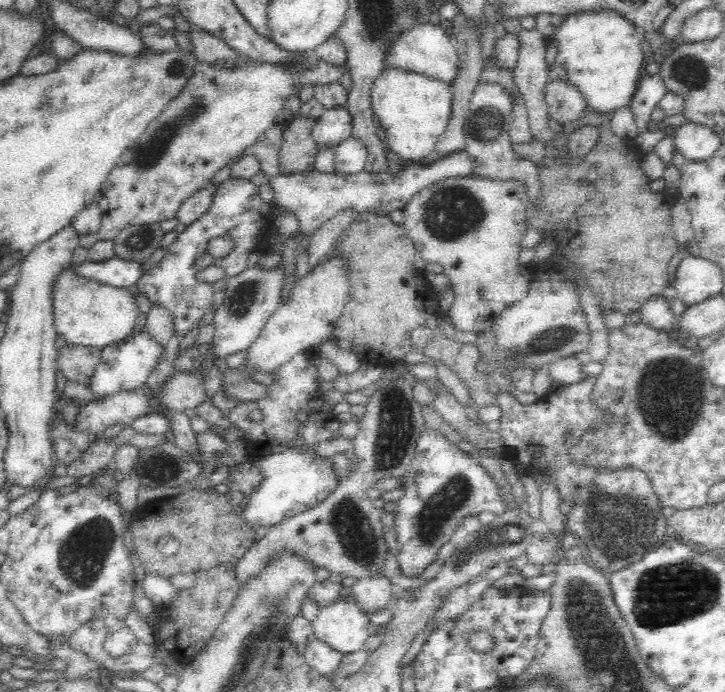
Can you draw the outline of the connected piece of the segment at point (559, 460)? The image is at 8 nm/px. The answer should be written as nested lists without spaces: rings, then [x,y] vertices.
[[[586,378],[584,382],[572,383],[564,390],[546,393],[542,398],[532,404],[518,403],[510,394],[503,392],[496,395],[501,407],[500,427],[497,432],[503,446],[518,448],[518,460],[526,466],[528,474],[534,482],[539,482],[537,476],[540,473],[552,473],[556,477],[556,483],[562,491],[563,499],[570,500],[572,508],[567,515],[565,528],[570,530],[580,542],[587,547],[592,563],[605,573],[616,572],[626,568],[629,564],[641,559],[641,556],[650,548],[662,542],[670,534],[666,528],[667,518],[662,514],[662,507],[658,503],[658,497],[654,495],[649,478],[645,472],[626,468],[616,472],[597,472],[591,468],[575,466],[569,462],[568,447],[587,429],[594,421],[608,421],[606,414],[593,408],[589,404],[589,398],[593,389],[594,378]]]

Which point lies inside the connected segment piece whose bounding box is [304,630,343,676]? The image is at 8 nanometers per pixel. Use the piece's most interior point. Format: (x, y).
(321, 656)

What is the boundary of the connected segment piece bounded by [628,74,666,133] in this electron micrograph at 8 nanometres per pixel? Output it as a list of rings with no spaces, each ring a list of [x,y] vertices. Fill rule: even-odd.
[[[657,74],[646,75],[640,80],[636,92],[629,104],[639,132],[648,132],[650,114],[666,92],[663,80]]]

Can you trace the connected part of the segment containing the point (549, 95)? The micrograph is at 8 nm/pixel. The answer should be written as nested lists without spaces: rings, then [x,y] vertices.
[[[549,79],[544,85],[543,93],[548,115],[558,123],[578,120],[587,114],[588,108],[581,92],[567,80]]]

